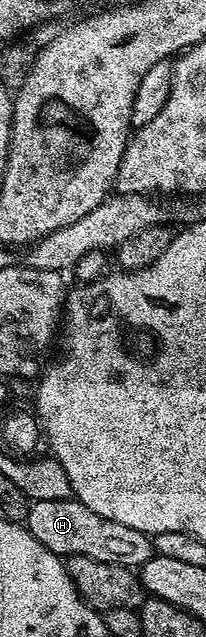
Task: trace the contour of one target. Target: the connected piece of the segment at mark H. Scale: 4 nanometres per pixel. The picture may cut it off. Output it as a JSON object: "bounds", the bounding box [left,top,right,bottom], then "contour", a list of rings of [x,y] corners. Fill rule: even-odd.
{"bounds":[24,496,155,568],"contour":[[[71,496],[64,500],[40,500],[30,502],[24,525],[27,530],[54,554],[59,556],[88,556],[92,560],[104,560],[108,564],[120,564],[131,568],[142,567],[149,558],[155,557],[151,535],[140,532],[136,528],[128,528],[128,524],[120,524],[116,520],[108,520],[96,512],[92,512],[83,502]]]}

